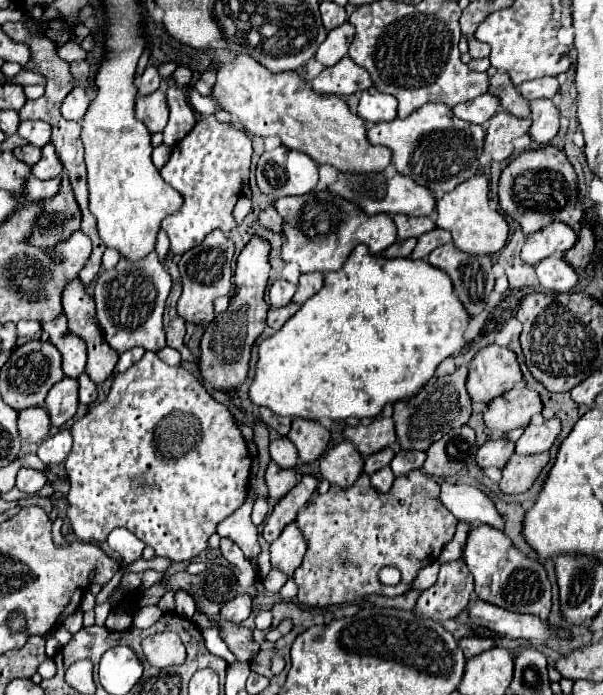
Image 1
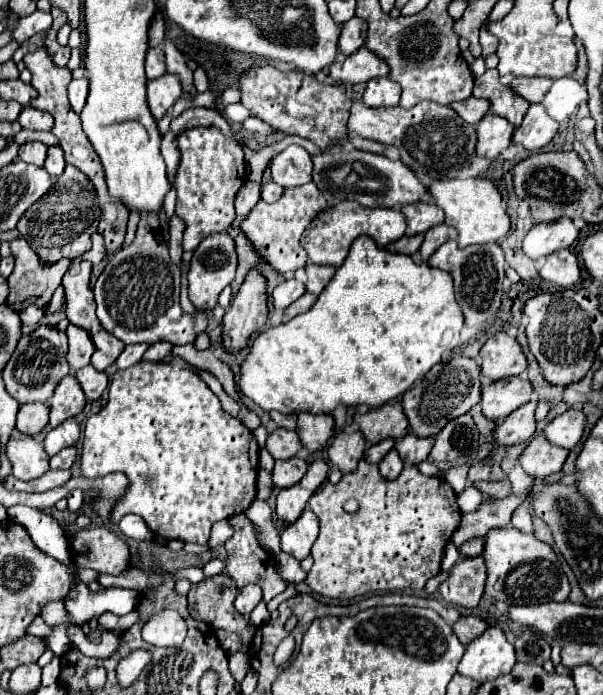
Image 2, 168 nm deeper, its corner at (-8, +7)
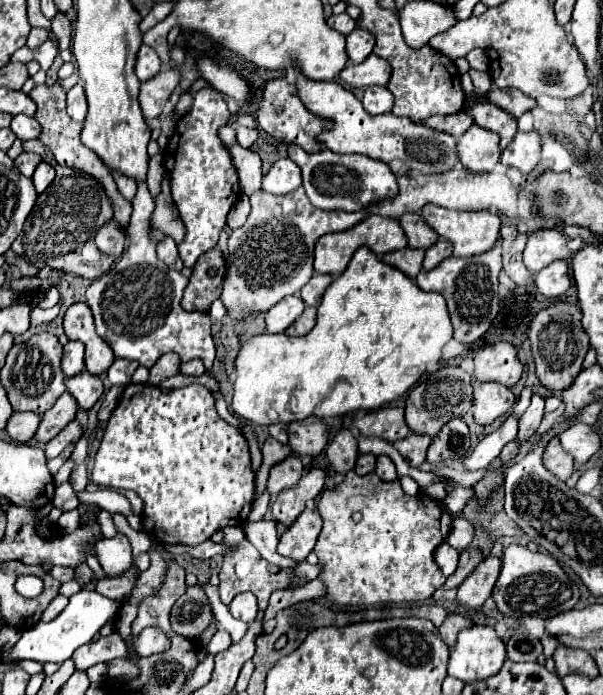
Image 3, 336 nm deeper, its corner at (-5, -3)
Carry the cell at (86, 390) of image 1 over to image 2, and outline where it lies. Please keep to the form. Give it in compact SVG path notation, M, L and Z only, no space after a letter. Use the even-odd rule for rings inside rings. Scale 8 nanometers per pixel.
M92 365L78 369L78 371L74 373L74 377L78 379L82 391L86 393L86 397L88 397L90 401L98 401L98 399L102 397L104 389L108 387L108 377L106 377L106 373L96 371Z

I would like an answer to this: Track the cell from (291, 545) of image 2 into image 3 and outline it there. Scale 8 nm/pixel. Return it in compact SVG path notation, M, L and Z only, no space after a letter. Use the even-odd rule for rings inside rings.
M305 509L297 517L297 521L281 535L277 553L295 561L305 561L305 557L313 551L319 533L321 533L319 513Z

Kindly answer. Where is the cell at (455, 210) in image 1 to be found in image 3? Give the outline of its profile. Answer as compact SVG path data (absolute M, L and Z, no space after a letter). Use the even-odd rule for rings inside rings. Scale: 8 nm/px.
M427 203L421 209L421 215L441 237L445 237L447 241L453 243L455 257L471 257L471 255L485 253L499 239L501 219L491 211L455 211L455 209L443 209L439 205Z

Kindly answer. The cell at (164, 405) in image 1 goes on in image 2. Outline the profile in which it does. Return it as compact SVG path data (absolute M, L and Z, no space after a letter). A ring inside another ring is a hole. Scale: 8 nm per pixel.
M174 357L170 365L166 363L148 363L148 361L140 361L130 369L118 370L114 379L110 381L110 393L108 393L108 403L104 409L100 409L100 413L92 415L86 421L86 429L84 429L84 477L88 479L96 479L96 477L104 477L108 473L124 473L130 479L130 489L126 491L126 495L116 503L116 509L112 511L110 521L118 523L124 515L134 513L140 515L146 525L152 529L152 533L160 539L180 539L186 543L198 543L198 545L206 545L208 537L210 537L210 527L220 521L220 519L228 519L232 515L244 513L250 503L256 499L256 475L258 475L258 443L252 435L252 431L238 419L230 417L222 407L218 397L206 387L206 383L192 373L190 365L186 361L182 361L180 357Z

